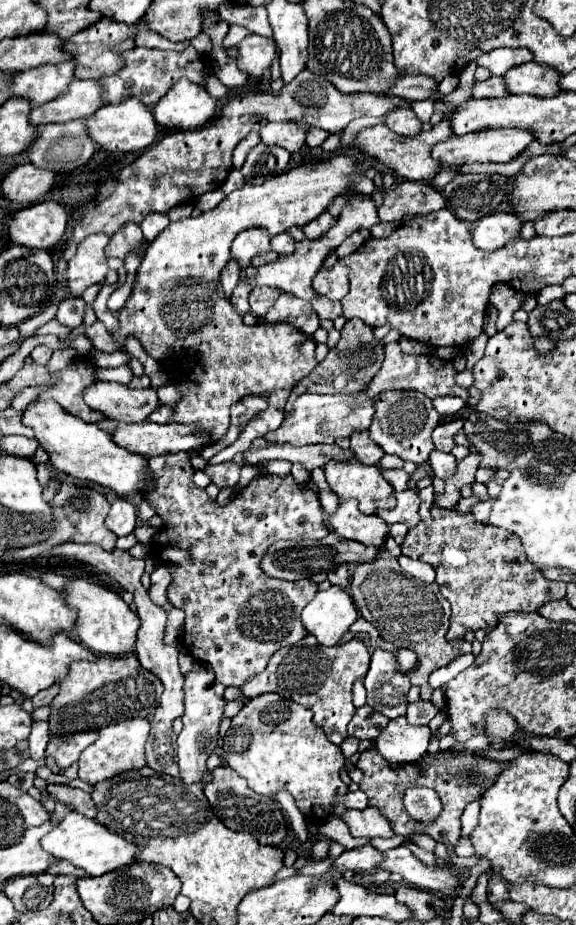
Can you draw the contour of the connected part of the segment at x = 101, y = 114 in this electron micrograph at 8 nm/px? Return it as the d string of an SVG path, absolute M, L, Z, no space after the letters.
M128 98L120 104L106 104L94 112L94 116L86 118L86 132L92 140L108 152L136 152L146 150L156 142L158 124L152 116L152 110L140 104L136 98Z

